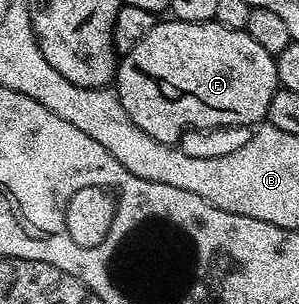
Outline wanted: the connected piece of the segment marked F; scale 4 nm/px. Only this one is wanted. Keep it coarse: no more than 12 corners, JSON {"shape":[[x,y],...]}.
{"shape":[[156,23],[114,88],[166,145],[266,122],[275,57],[246,29]]}

